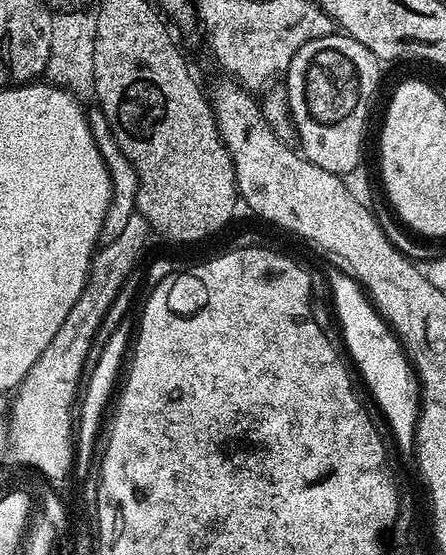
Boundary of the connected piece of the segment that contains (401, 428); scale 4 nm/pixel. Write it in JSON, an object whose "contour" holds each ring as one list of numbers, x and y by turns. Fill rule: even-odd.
{"contour":[[334,269,328,270,327,279,331,282,331,295,335,298,333,315,337,320,337,327,343,330,342,346,347,346,346,354,351,354,350,362,359,366,371,395,377,406,383,410,391,431,395,434,395,443,407,453,415,449,415,424,419,422,419,404,421,402,421,388,419,376,416,375,403,344,395,338,394,331,383,321,382,315,375,310,370,298,365,294,355,280,345,273]]}

